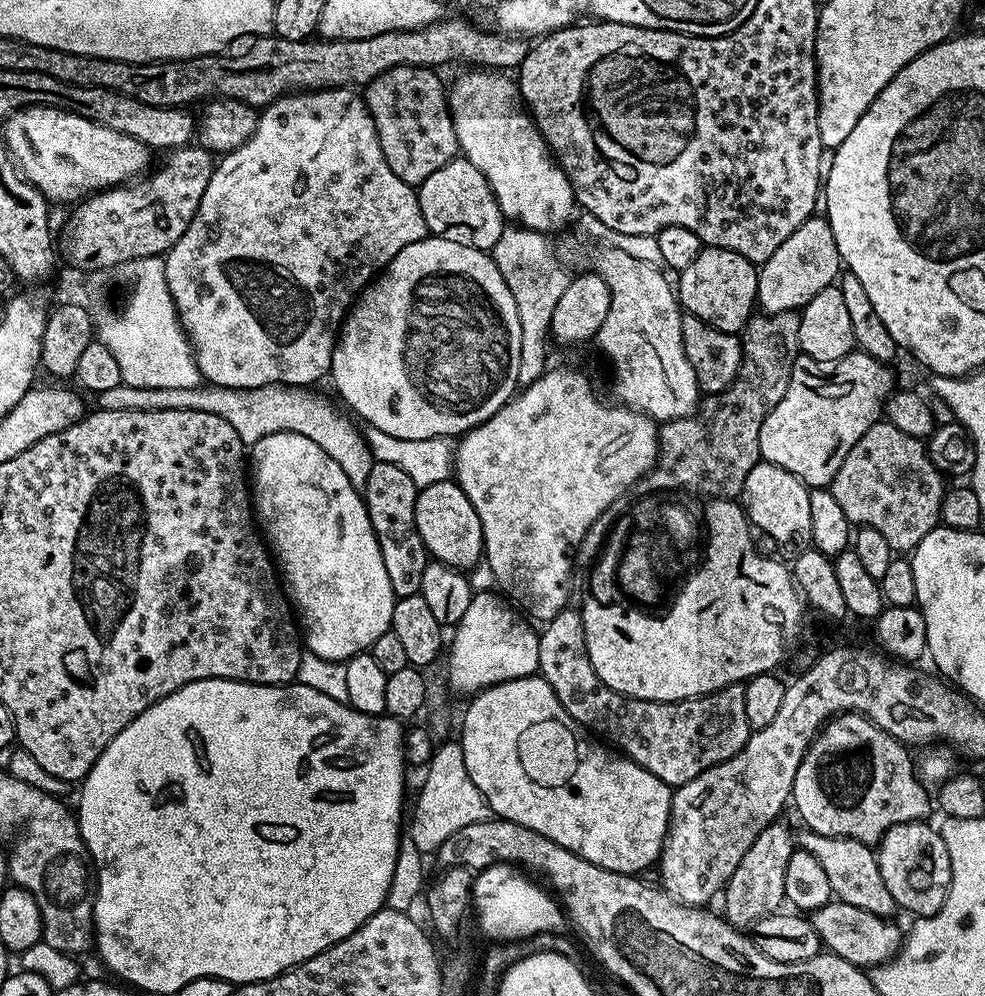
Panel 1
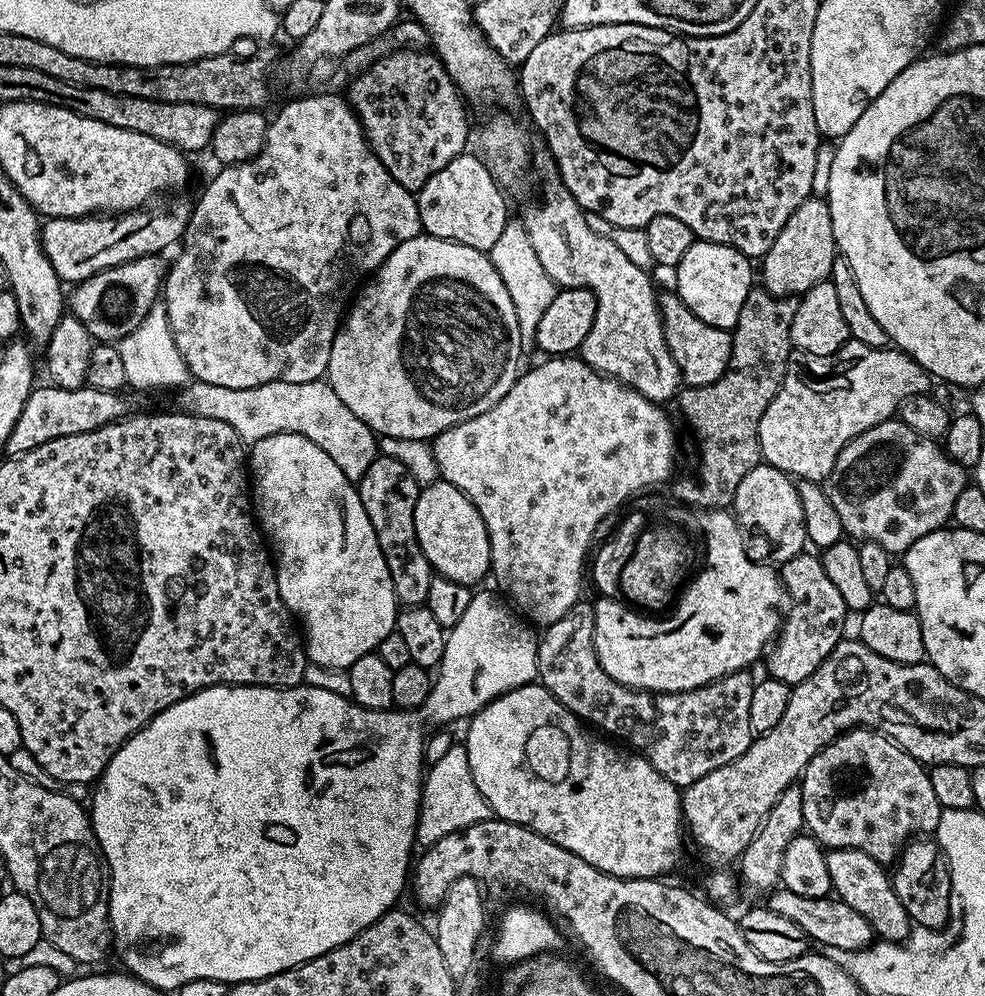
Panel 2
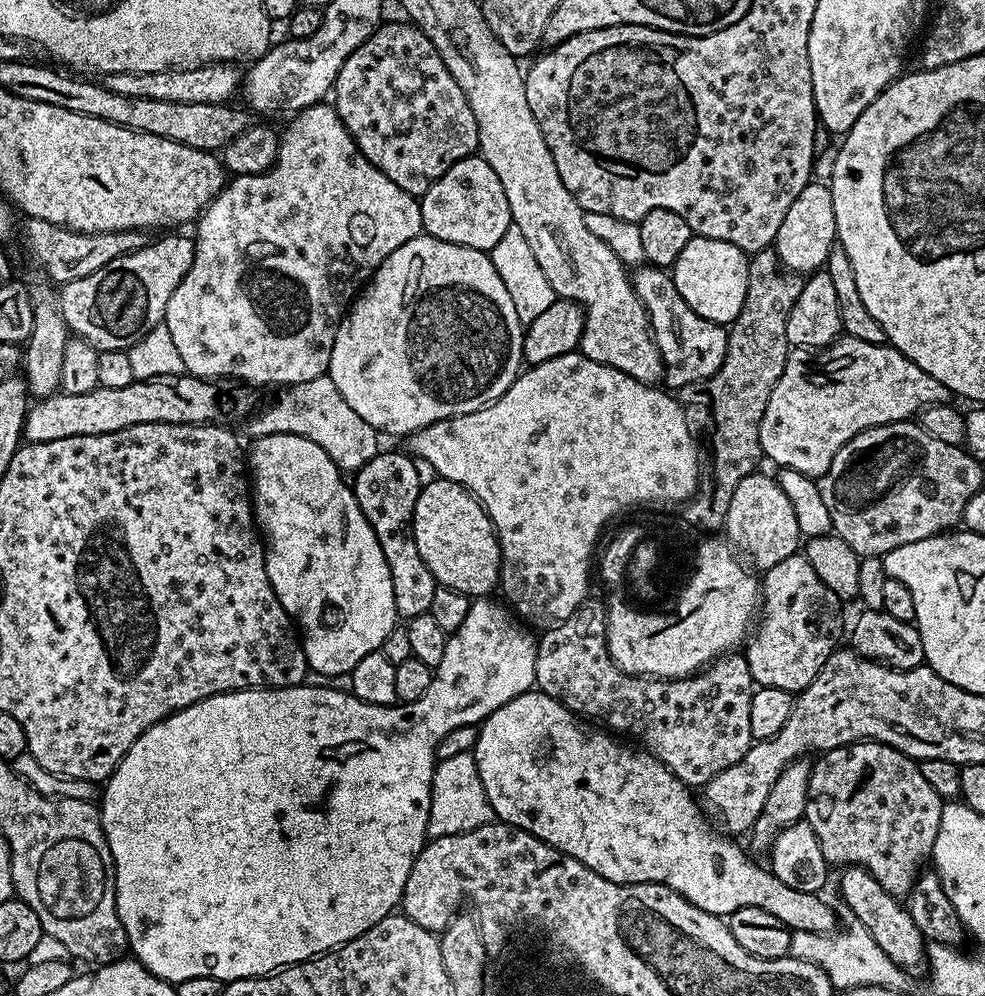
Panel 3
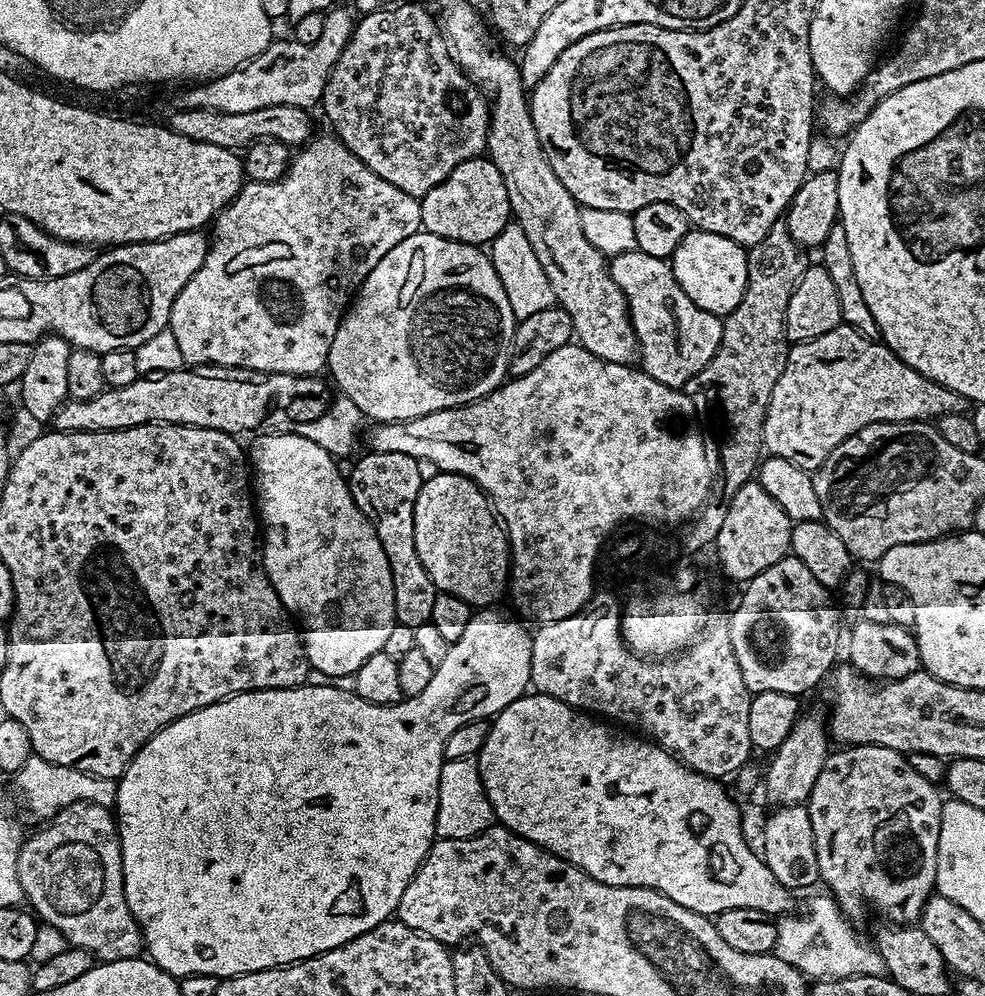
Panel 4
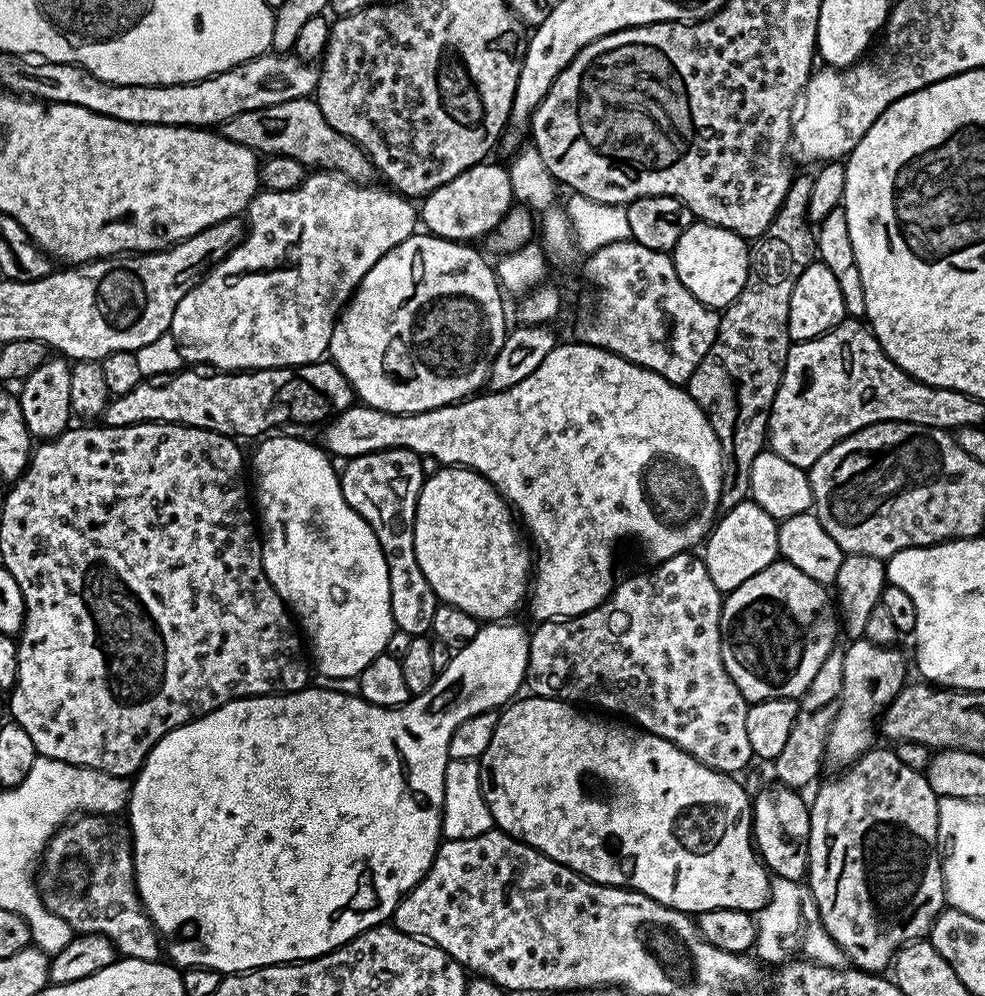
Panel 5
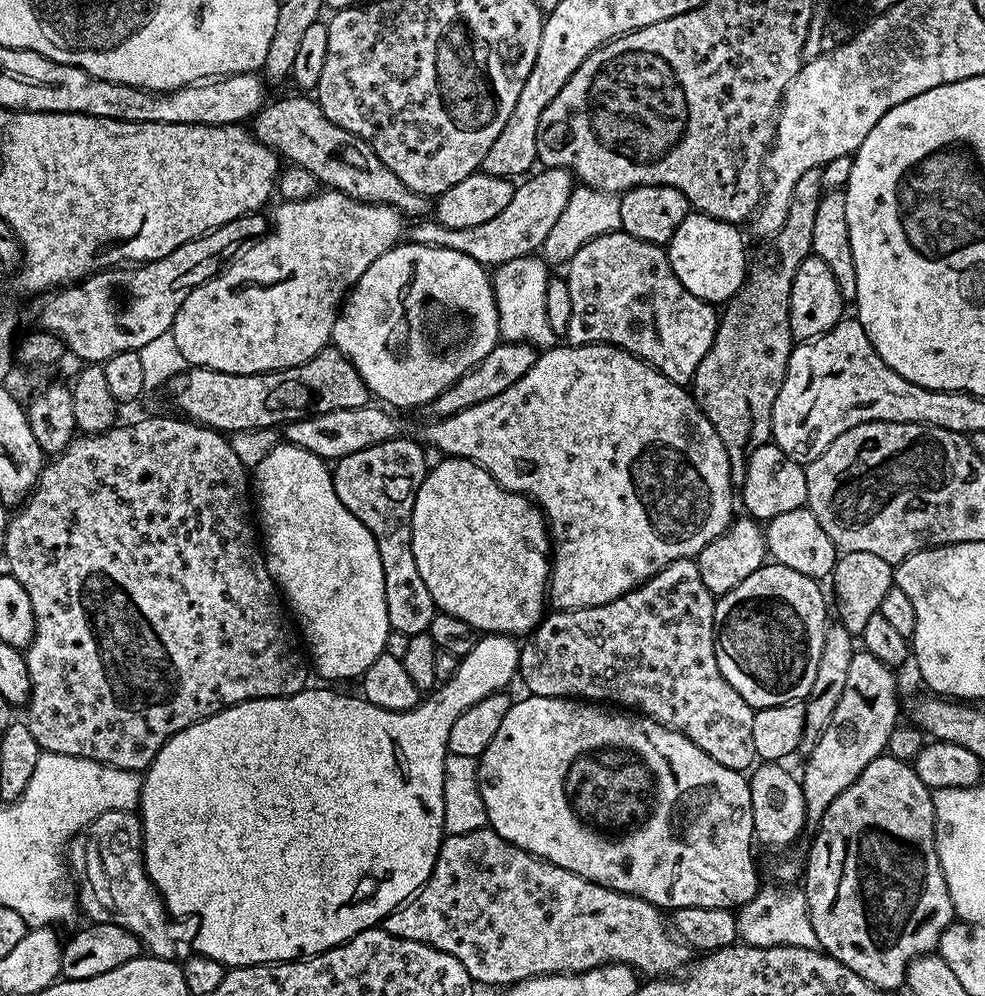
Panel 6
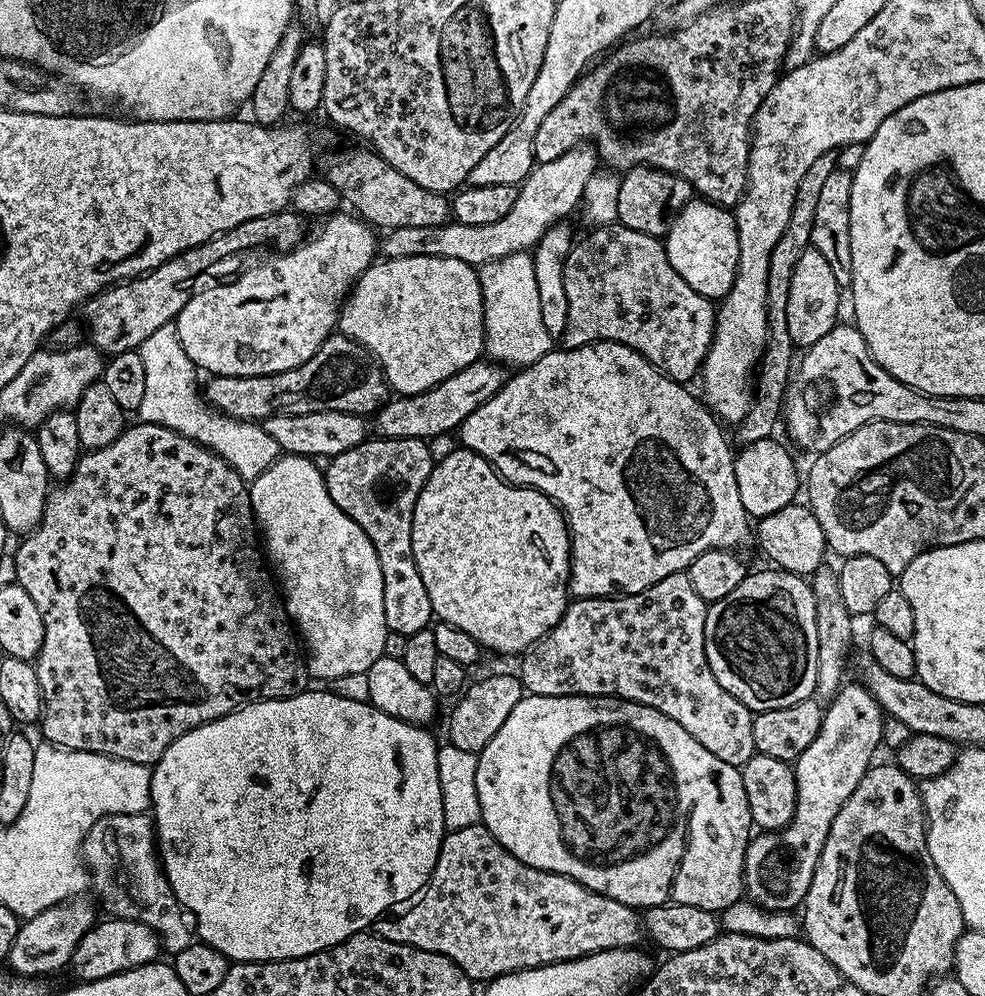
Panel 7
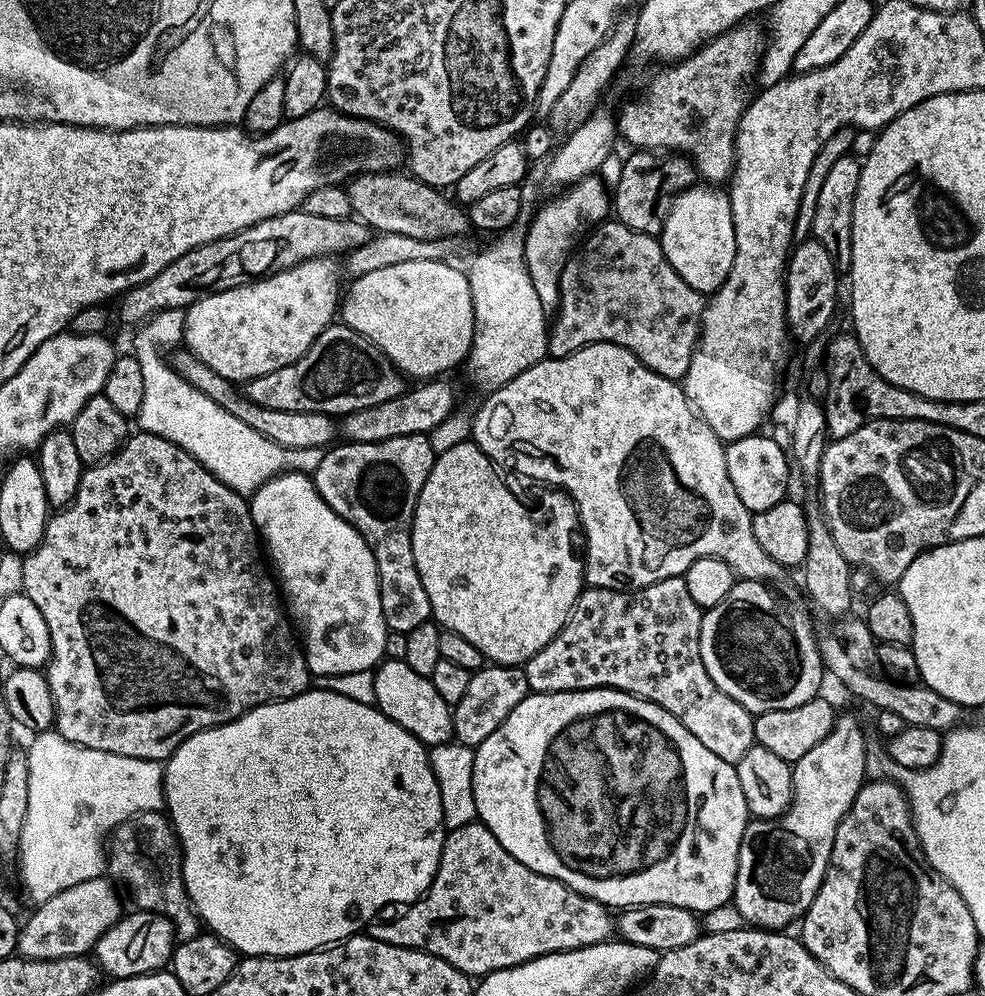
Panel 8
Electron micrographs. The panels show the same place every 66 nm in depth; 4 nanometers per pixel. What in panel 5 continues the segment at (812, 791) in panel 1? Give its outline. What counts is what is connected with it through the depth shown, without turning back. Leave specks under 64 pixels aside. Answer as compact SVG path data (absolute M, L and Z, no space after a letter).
M873 747L871 752L858 757L854 763L839 773L837 780L824 784L816 792L816 797L810 800L810 834L808 835L808 875L806 883L808 891L812 893L814 902L820 911L822 922L834 938L834 942L842 951L845 957L855 967L877 974L885 971L884 967L893 963L894 957L905 944L913 940L923 940L931 933L932 924L938 918L938 914L946 907L944 894L944 871L940 865L940 843L938 842L938 802L940 797L930 790L930 782L924 772L910 770L906 762L901 762L891 747Z

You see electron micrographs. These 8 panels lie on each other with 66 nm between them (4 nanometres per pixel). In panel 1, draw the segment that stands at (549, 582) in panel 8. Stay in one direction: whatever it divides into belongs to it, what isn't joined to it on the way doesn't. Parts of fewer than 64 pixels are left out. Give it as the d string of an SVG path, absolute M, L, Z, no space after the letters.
M455 479L423 485L416 493L414 518L418 534L422 534L422 542L431 559L440 560L461 570L471 570L481 563L484 554L482 522L470 498L466 498Z

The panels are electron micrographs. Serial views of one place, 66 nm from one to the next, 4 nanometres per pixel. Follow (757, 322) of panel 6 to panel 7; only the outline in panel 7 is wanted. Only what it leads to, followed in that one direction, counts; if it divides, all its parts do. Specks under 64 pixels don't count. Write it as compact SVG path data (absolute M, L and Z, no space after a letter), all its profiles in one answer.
M837 149L826 151L802 174L802 181L798 184L798 191L795 194L793 209L790 212L790 220L786 224L786 230L783 231L782 238L778 240L778 245L774 246L771 251L770 272L767 275L767 296L768 296L768 347L764 349L764 355L758 365L758 371L754 376L754 399L752 408L746 414L746 418L741 420L735 429L736 436L740 439L741 445L753 444L759 440L767 440L773 435L772 432L782 420L782 409L786 403L788 394L788 386L794 375L794 356L792 360L792 352L794 353L794 345L788 327L786 326L786 301L789 298L790 275L794 272L795 263L802 256L802 251L810 246L811 227L814 226L815 206L819 201L819 192L822 191L824 183L830 178L830 174L837 171L839 164L837 162Z

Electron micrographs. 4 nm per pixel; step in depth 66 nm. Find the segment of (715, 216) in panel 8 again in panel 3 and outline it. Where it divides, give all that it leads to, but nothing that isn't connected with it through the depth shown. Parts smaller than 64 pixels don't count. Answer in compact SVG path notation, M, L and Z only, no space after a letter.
M693 235L690 242L678 254L670 275L678 294L702 318L715 324L731 326L742 310L746 299L749 257L738 246L725 240L715 240L705 236Z

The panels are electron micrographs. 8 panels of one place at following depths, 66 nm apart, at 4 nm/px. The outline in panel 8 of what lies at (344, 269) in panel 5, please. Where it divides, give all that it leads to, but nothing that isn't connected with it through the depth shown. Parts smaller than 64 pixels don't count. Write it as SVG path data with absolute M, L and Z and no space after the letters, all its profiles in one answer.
M319 256L302 262L293 268L274 272L271 276L262 276L251 280L249 284L239 284L221 292L211 292L188 305L184 312L184 339L187 351L193 352L199 360L206 362L214 374L233 382L247 382L270 374L282 366L290 366L312 343L333 323L338 312L338 301L342 296L340 276L342 268L330 256Z

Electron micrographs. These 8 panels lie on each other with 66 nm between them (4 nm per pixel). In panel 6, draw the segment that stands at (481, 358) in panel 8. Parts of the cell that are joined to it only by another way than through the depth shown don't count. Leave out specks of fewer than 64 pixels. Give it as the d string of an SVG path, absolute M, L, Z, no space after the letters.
M536 254L511 259L510 262L497 265L492 274L492 288L496 309L499 312L500 336L505 343L527 343L540 350L547 350L557 345L558 337L550 330L549 319L546 318L546 294L549 279L549 267L543 258Z

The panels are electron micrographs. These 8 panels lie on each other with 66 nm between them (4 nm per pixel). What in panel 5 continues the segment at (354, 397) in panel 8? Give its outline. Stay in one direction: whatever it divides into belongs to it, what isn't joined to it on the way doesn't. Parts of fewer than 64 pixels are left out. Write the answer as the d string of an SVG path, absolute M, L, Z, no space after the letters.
M327 359L297 368L257 368L254 372L213 371L203 376L200 370L181 370L171 375L141 379L130 394L112 396L102 420L109 428L131 424L185 424L217 432L223 436L263 437L279 424L316 424L353 407L350 382Z

